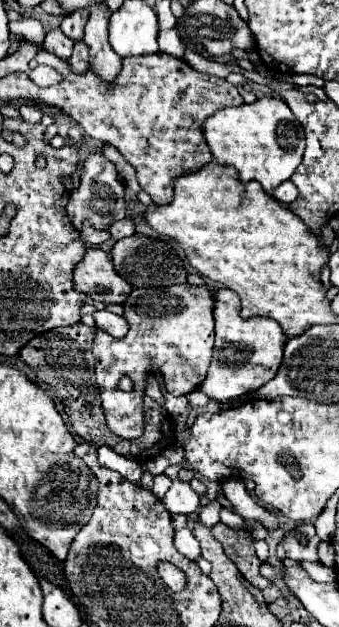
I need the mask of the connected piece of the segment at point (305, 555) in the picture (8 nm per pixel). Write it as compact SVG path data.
M286 535L282 539L282 547L286 551L286 557L296 559L296 561L318 561L318 555L316 555L318 543L320 543L318 537L312 537L306 543L302 543L298 537L290 537L290 535Z

